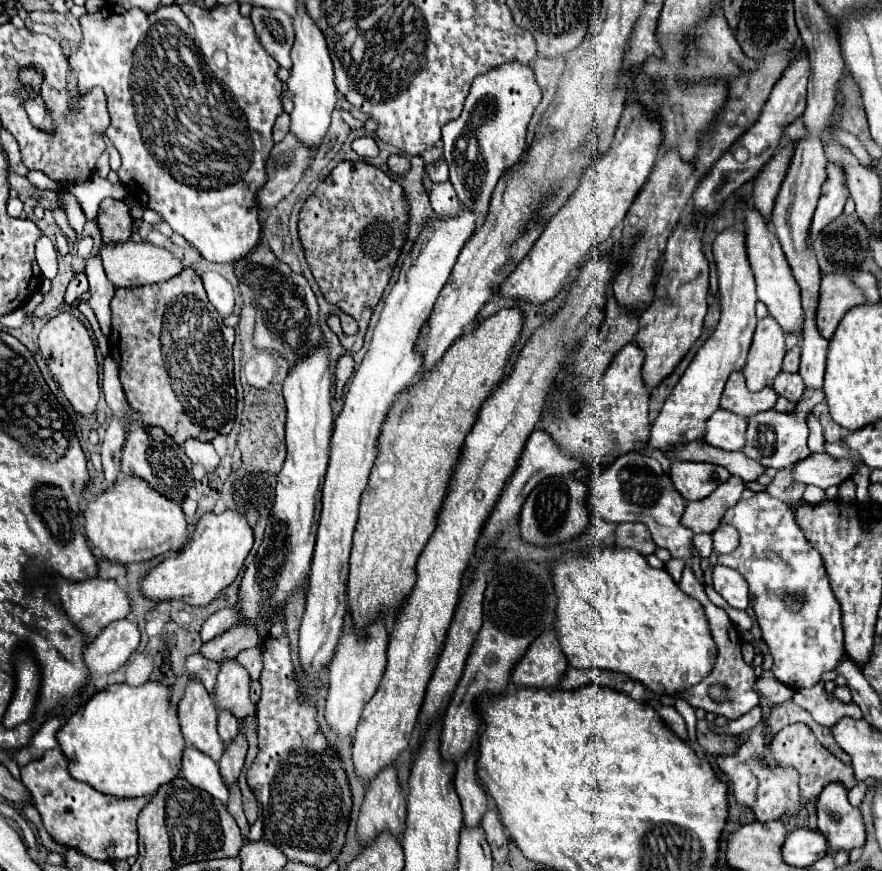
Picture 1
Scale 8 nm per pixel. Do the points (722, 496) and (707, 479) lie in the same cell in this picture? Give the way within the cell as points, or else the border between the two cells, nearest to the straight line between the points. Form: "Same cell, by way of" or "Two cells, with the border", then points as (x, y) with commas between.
Two cells, with the border (688, 502), (701, 502), (703, 499), (706, 499), (721, 483), (729, 479), (730, 474)

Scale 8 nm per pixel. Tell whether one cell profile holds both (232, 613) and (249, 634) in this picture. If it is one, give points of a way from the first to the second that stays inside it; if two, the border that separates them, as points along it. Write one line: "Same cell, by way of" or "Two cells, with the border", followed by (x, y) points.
Two cells, with the border (204, 644), (214, 639), (217, 635), (221, 635), (228, 628), (234, 627), (242, 620)

